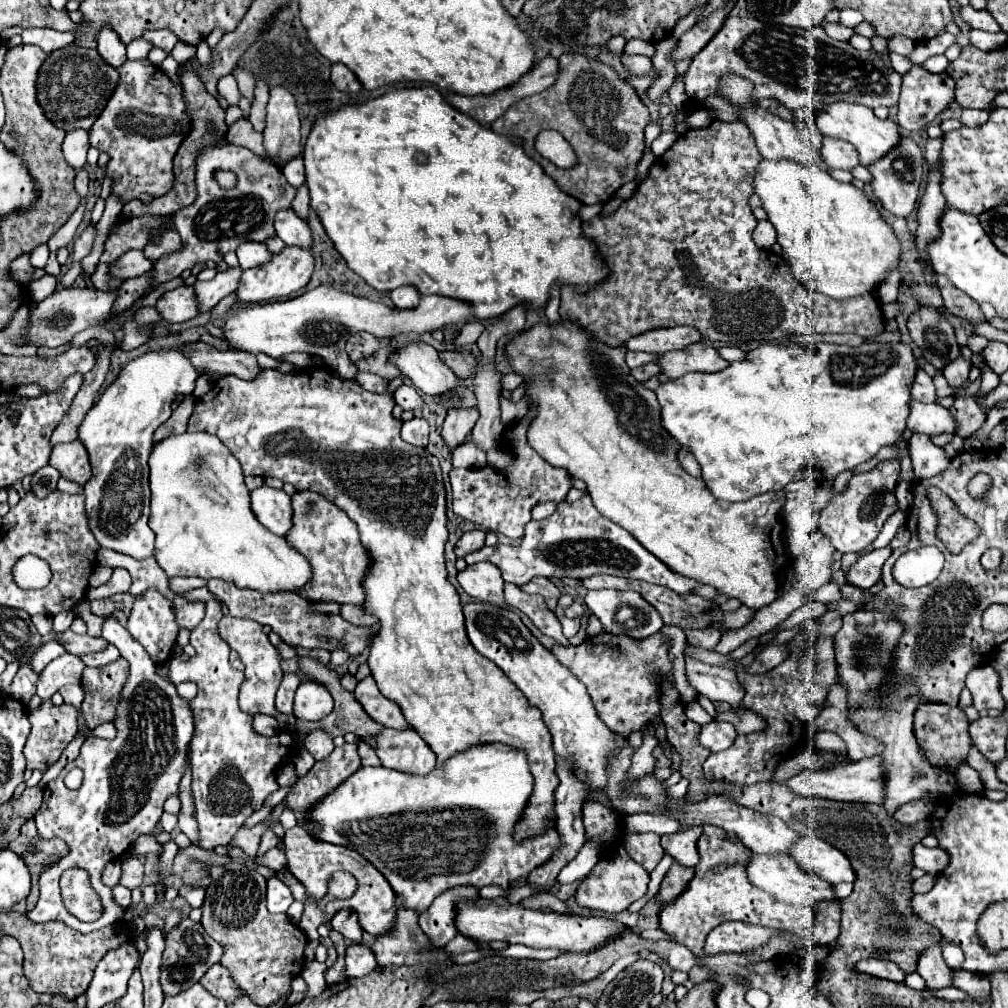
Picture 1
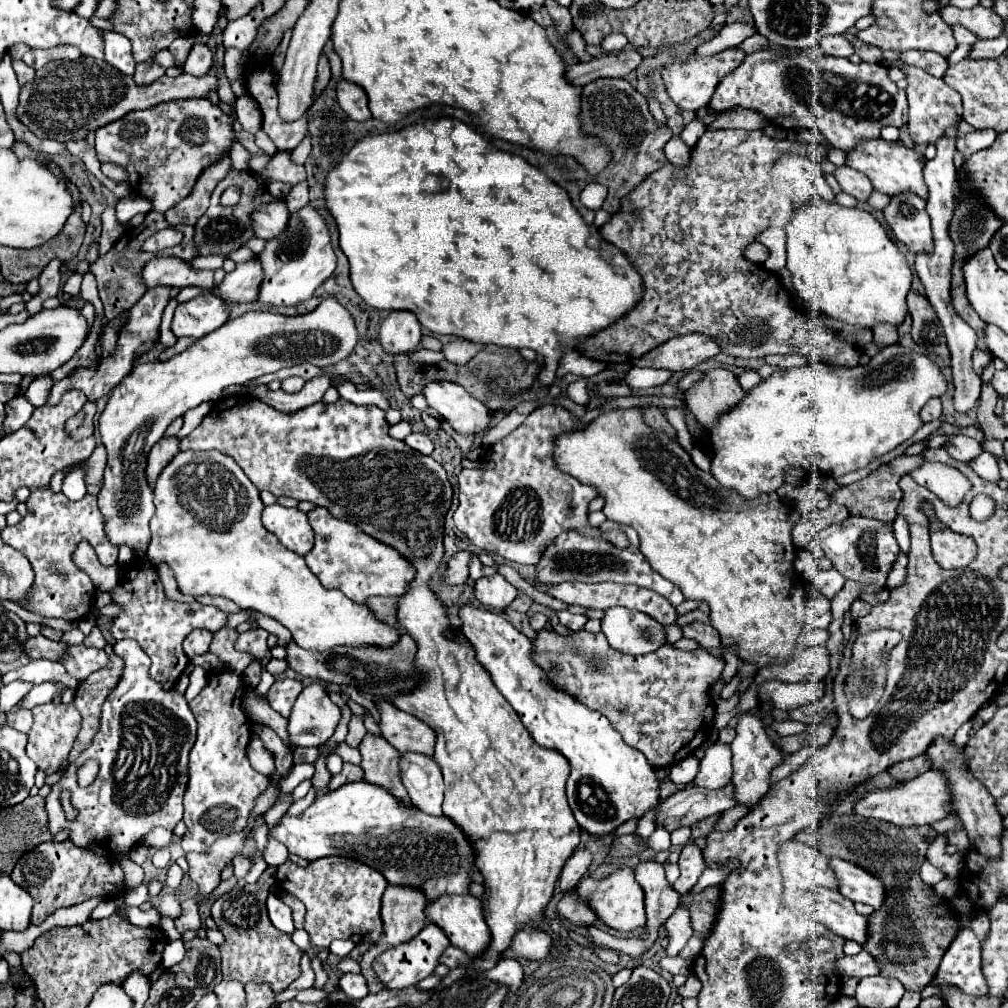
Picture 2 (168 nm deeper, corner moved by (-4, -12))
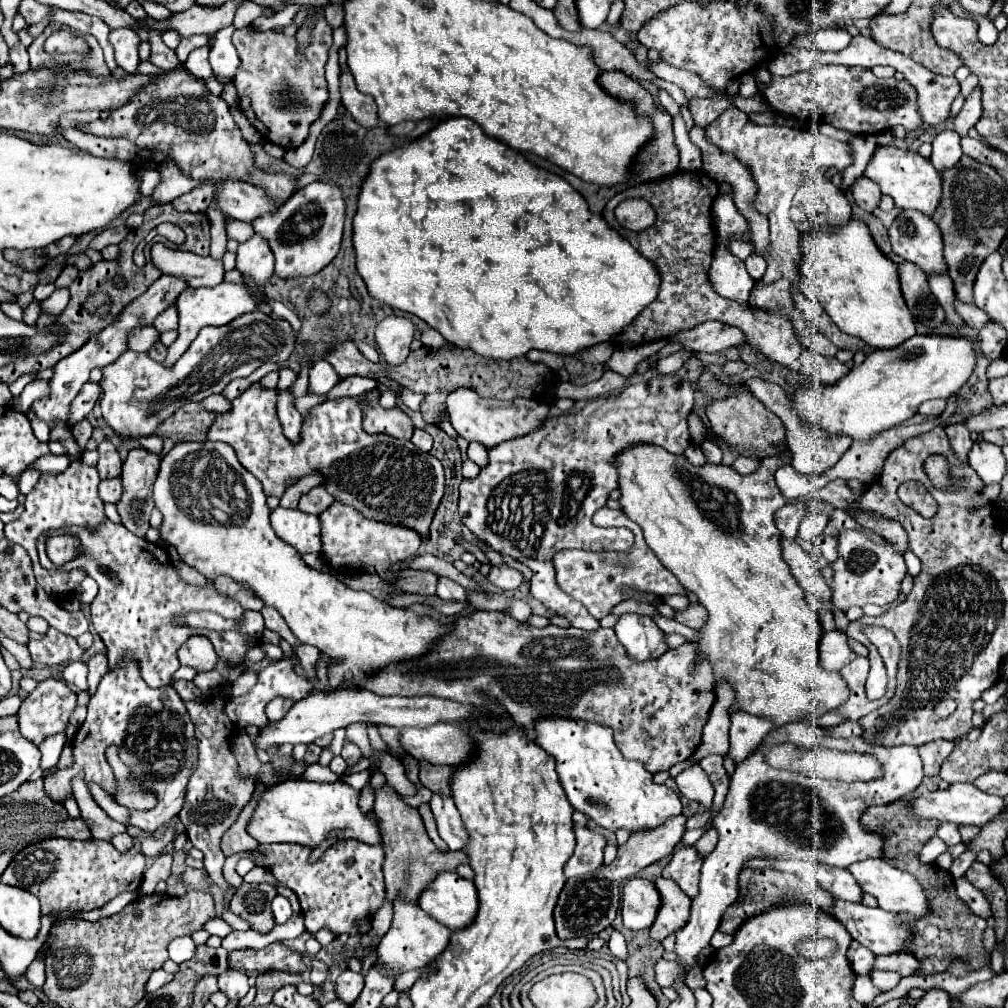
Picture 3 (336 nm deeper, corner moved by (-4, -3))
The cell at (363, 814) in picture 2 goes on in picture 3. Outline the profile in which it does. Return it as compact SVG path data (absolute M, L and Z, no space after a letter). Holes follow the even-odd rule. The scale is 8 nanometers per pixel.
M285 780L259 796L253 816L247 824L247 832L259 844L289 842L309 848L317 848L329 836L355 838L365 844L381 844L379 826L375 814L365 816L359 810L359 792L345 782L309 782L309 780Z

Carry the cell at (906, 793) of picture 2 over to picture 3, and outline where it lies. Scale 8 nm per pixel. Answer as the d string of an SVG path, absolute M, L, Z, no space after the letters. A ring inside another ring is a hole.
M953 784L949 790L935 790L935 792L921 794L917 800L911 802L911 810L923 818L935 818L939 822L949 820L949 822L955 822L961 826L979 826L981 828L1005 810L1005 800L999 796L985 794L975 786Z

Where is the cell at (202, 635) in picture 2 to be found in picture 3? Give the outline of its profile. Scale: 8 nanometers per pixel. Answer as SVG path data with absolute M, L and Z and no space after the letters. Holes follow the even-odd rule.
M191 636L177 652L181 666L191 666L197 672L207 672L217 666L217 654L213 644L203 636Z

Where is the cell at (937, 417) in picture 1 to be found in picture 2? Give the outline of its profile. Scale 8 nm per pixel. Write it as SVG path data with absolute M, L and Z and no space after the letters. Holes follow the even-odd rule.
M955 433L955 435L947 435L947 443L943 445L945 451L957 459L957 461L971 461L975 459L983 449L981 449L981 443L967 437L967 435L961 435L961 433Z

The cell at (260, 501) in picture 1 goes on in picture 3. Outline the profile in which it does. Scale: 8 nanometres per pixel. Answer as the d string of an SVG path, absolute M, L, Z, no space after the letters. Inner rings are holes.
M279 506L271 512L271 524L275 534L291 544L299 554L321 552L321 524L317 516Z

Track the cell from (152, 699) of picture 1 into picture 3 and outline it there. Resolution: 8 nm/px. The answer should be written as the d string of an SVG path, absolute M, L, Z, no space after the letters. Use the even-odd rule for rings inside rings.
M127 662L123 668L111 670L101 678L101 682L97 686L97 692L91 696L91 700L87 704L87 720L77 730L75 740L73 740L75 764L71 768L57 770L51 778L45 778L45 790L53 796L53 800L63 802L65 796L71 792L71 778L77 772L85 772L85 782L97 782L105 792L113 792L115 780L113 780L111 766L105 760L105 750L107 750L107 746L115 744L115 746L119 746L121 760L131 768L133 776L141 778L141 786L155 788L155 792L157 792L159 802L153 810L149 810L149 812L135 812L133 810L131 812L131 826L137 826L139 830L143 830L147 834L153 834L159 826L169 824L181 812L189 776L193 776L193 768L197 768L197 748L195 748L197 742L195 742L195 736L193 736L193 722L191 722L179 694L171 686L149 688L145 684L145 680L141 680L141 674L139 674L137 668L139 668L137 664Z

